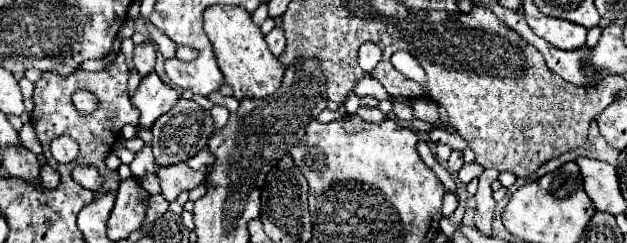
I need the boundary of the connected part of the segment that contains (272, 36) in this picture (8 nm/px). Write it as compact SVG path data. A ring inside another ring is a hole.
M275 27L275 29L265 37L265 41L267 41L269 51L271 51L275 57L279 57L281 51L285 49L285 35L283 35L283 29Z

